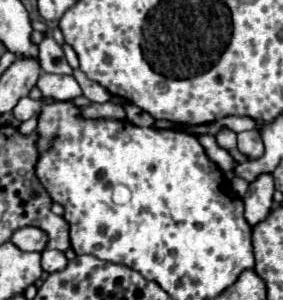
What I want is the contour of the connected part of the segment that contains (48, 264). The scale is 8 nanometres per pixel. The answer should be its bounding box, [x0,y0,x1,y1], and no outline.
[42,249,66,273]

